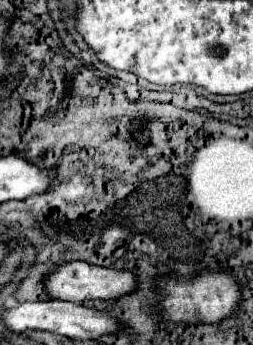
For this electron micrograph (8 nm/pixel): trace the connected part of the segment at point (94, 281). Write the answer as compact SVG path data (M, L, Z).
M75 261L75 263L65 263L57 267L45 279L45 287L53 299L63 299L73 303L85 303L85 301L97 301L97 299L119 299L137 289L137 275L125 269L117 271L117 269L105 269L105 267Z

